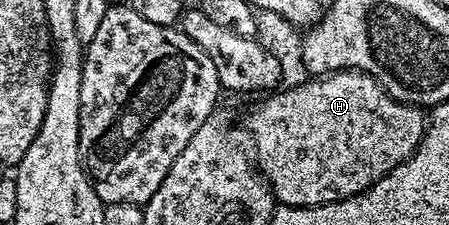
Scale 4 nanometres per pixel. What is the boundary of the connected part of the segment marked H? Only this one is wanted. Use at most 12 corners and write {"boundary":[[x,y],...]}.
{"boundary":[[355,70],[248,116],[281,205],[371,188],[426,116]]}

